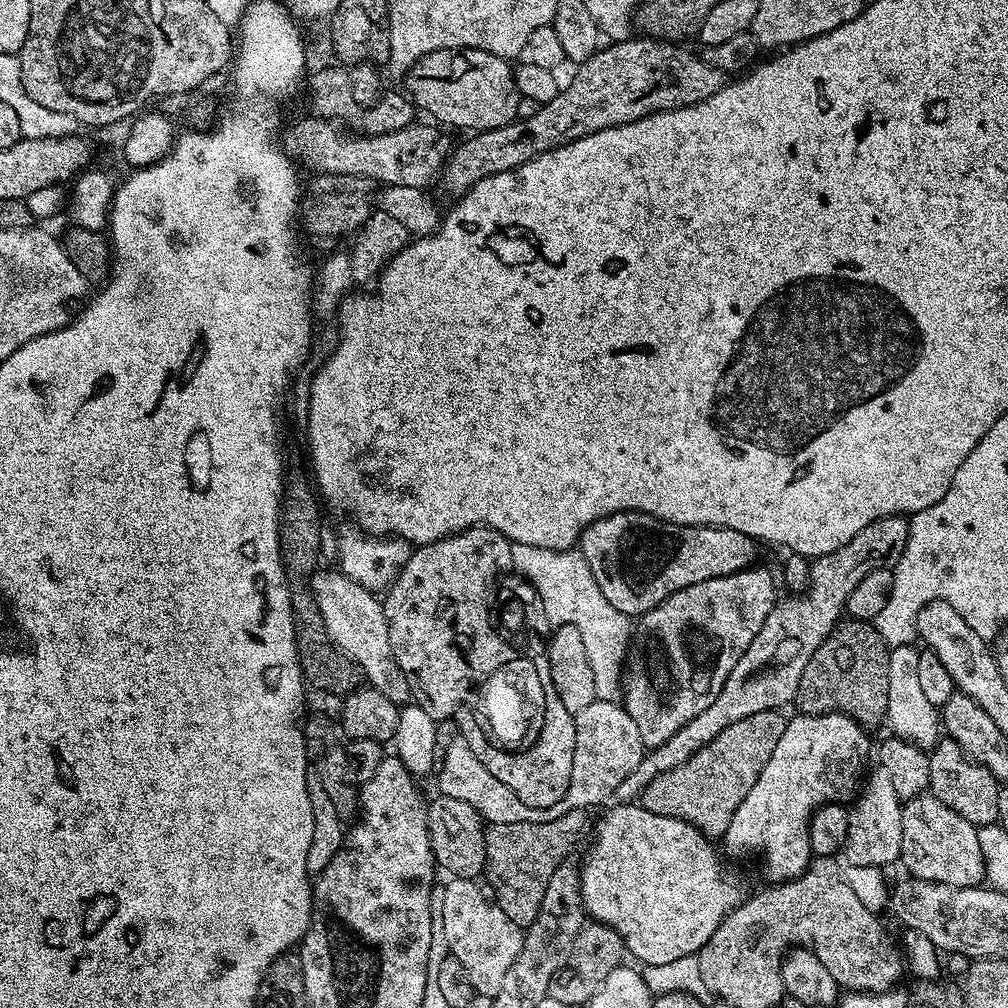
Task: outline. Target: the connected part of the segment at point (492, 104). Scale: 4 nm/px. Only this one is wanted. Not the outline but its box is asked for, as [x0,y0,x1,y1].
[402,48,520,133]

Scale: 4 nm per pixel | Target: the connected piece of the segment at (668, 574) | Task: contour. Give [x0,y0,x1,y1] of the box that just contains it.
[578,512,757,618]

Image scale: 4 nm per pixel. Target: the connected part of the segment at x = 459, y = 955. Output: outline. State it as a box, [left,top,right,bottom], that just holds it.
[438,880,524,996]

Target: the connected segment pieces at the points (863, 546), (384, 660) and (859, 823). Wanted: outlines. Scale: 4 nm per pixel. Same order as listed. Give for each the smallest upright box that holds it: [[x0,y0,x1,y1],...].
[[615,515,908,802],[310,568,410,706],[842,765,903,868]]

